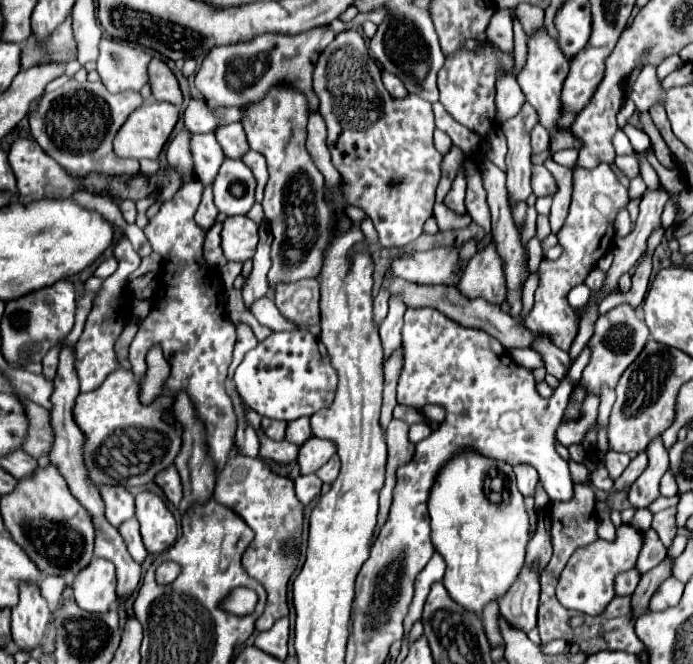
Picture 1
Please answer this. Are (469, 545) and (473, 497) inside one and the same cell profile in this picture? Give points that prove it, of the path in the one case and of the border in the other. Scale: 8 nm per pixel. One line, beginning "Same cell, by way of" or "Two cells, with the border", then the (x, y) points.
Same cell, by way of (476, 522)

